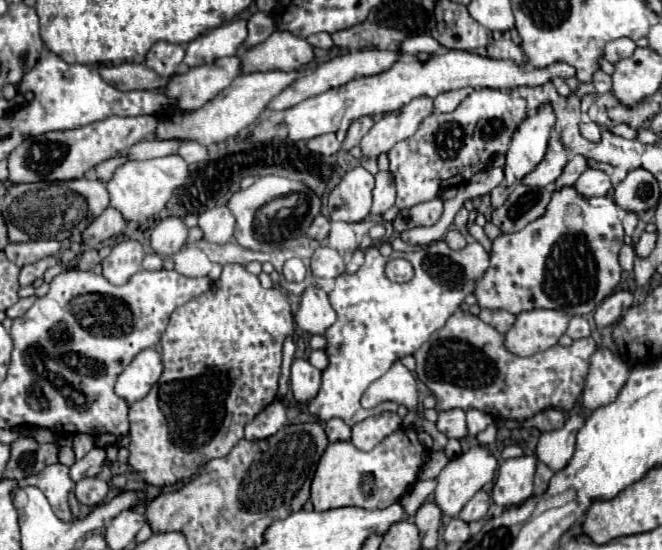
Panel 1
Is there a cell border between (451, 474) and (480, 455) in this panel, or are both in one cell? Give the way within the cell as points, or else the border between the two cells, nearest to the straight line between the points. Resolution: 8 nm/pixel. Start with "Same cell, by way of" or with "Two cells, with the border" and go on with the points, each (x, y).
Same cell, by way of (462, 468)

